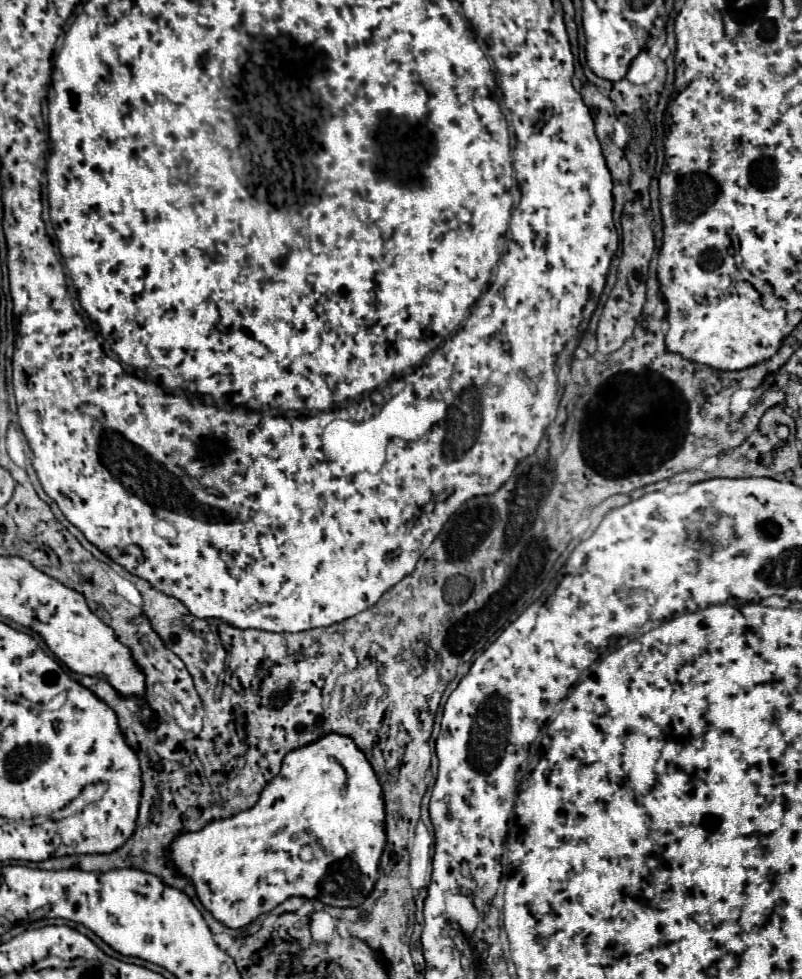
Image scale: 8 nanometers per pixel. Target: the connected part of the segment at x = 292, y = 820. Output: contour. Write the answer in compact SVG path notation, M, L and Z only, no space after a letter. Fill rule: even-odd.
M332 732L312 744L288 752L280 774L264 786L256 806L232 818L210 822L200 832L182 832L182 836L174 840L174 848L170 848L170 860L178 864L178 872L182 872L182 876L190 876L198 900L218 922L228 928L244 928L262 912L270 912L290 896L320 900L336 908L360 906L372 892L378 878L378 862L386 846L384 822L386 808L382 786L366 754L356 746L354 740L350 740L350 736ZM304 844L310 844L314 850L312 862L302 862L298 856Z

